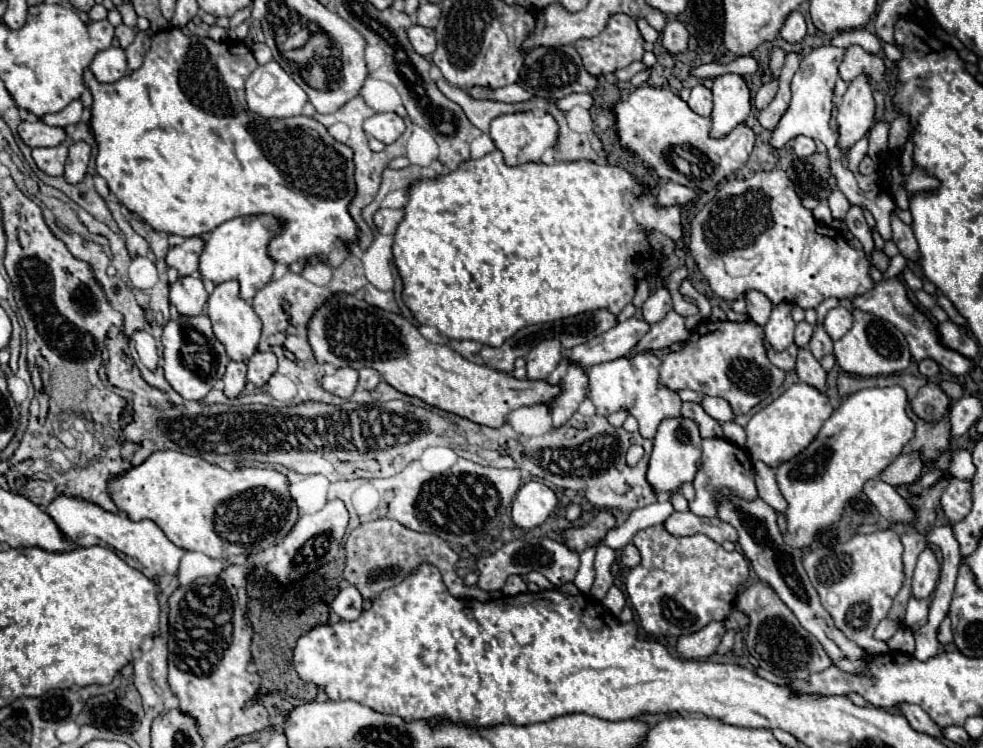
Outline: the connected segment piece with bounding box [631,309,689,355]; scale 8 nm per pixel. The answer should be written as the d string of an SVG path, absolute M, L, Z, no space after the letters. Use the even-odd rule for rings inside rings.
M671 309L659 323L651 327L651 331L635 345L633 353L643 353L643 351L657 351L663 347L669 347L673 341L687 341L689 331L685 327L685 317L679 315L675 309Z

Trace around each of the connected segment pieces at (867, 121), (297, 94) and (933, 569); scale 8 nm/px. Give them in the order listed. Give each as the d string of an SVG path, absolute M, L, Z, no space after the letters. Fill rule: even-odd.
M863 73L851 81L837 109L841 149L849 151L849 147L853 147L873 127L873 115L875 115L873 91L869 77Z
M277 61L259 65L245 81L247 107L267 119L301 115L307 93L283 71Z
M925 547L917 559L915 573L913 573L913 597L917 597L917 599L931 597L931 593L937 585L937 579L939 579L939 567L941 565L939 565L933 549Z

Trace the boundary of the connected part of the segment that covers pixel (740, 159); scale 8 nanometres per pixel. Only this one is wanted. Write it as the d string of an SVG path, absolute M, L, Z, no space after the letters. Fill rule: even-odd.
M643 85L633 89L627 99L613 105L615 127L619 143L637 155L649 169L653 169L661 179L681 183L691 189L707 193L717 187L721 179L741 169L749 159L749 147L755 143L755 135L747 125L739 125L725 139L717 141L709 137L709 117L701 117L689 109L689 105L669 89L657 89ZM673 157L683 159L689 165L689 175L673 163Z

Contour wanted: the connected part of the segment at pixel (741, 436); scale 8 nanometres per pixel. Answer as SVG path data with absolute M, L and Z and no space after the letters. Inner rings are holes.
M731 421L731 423L723 423L722 429L725 439L739 447L745 445L745 431L743 431L741 425L737 425L735 421Z

